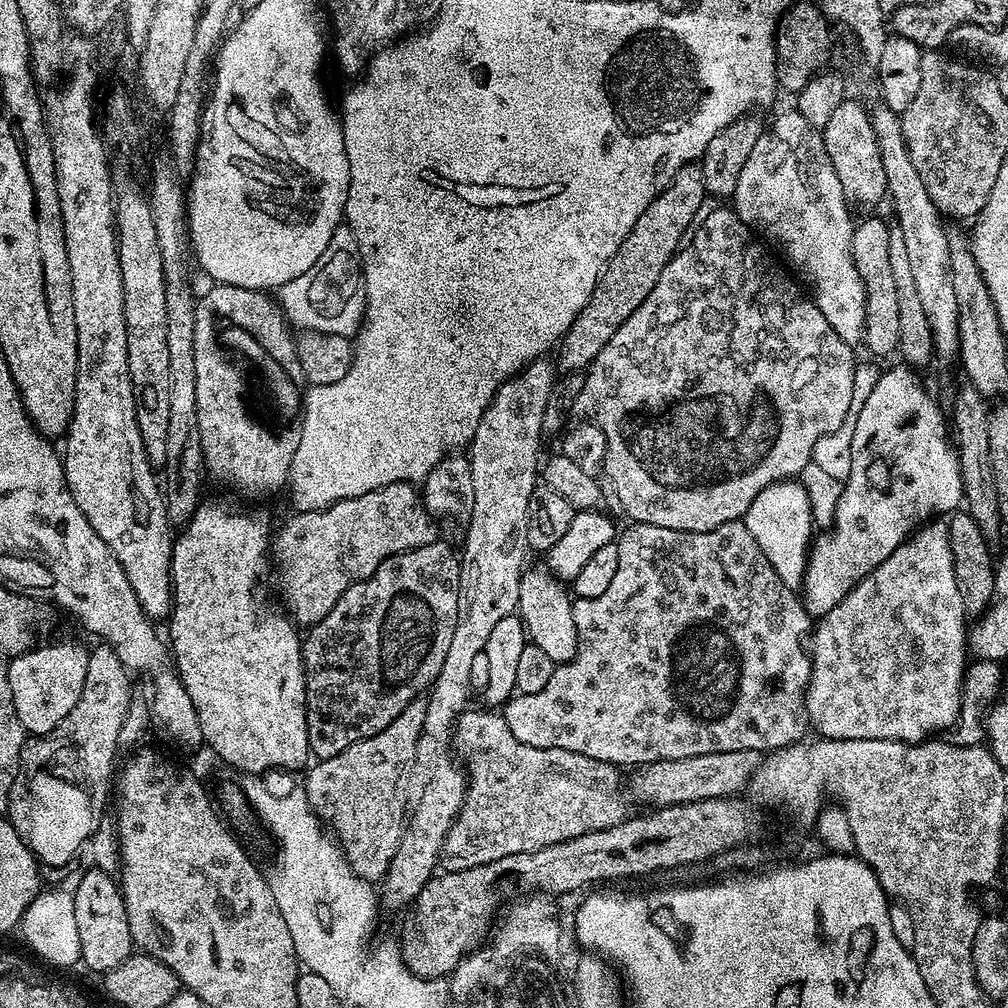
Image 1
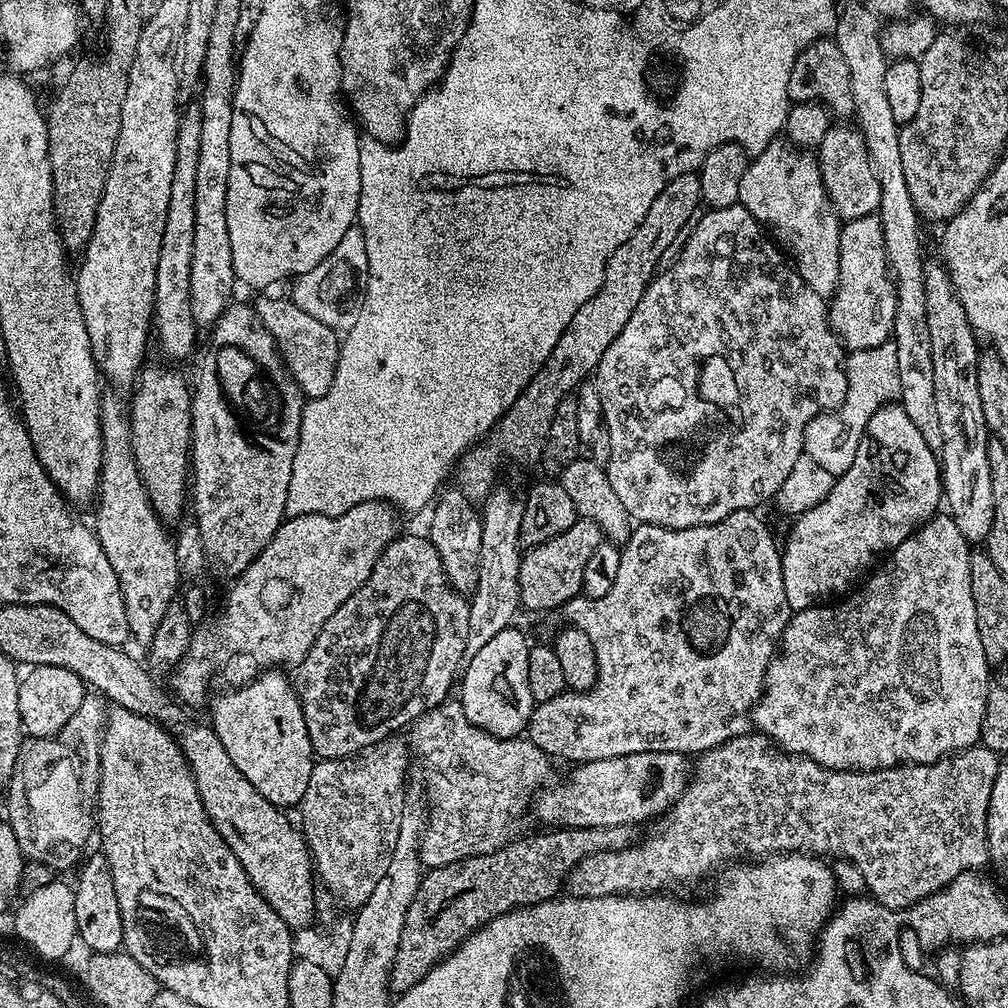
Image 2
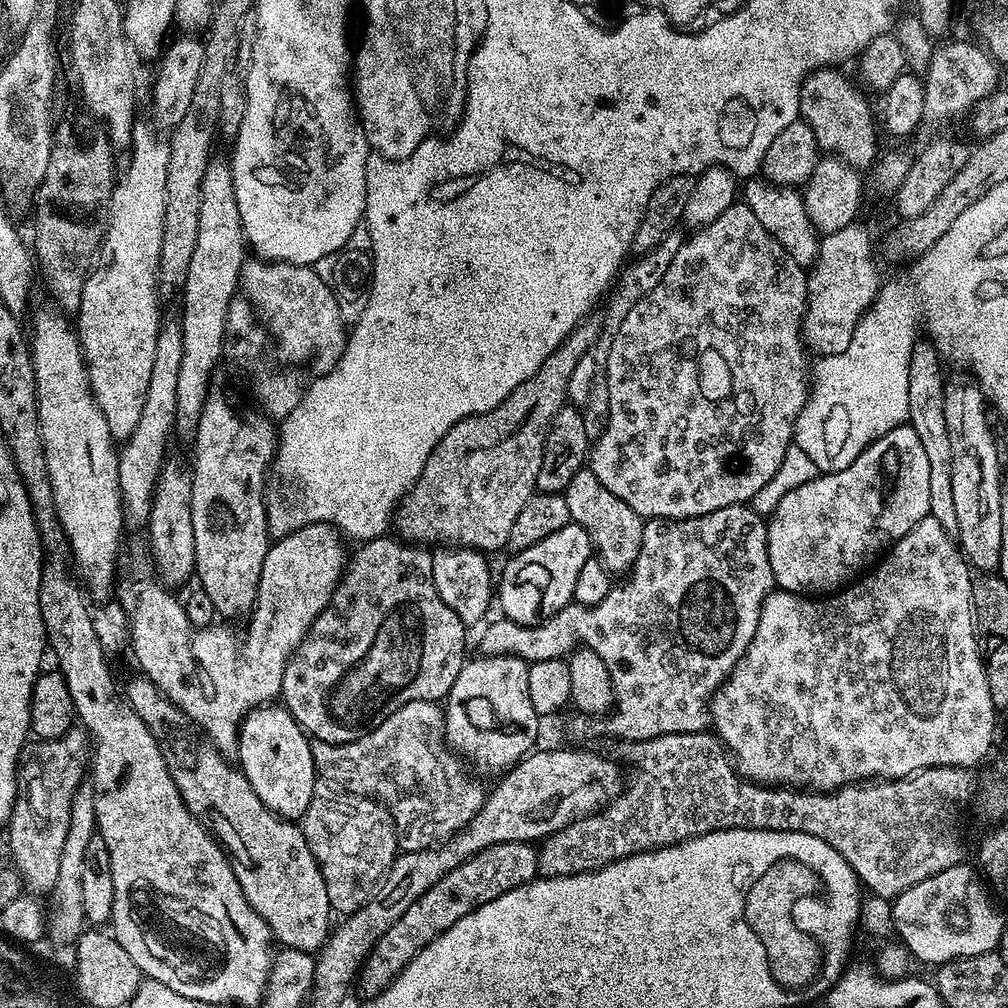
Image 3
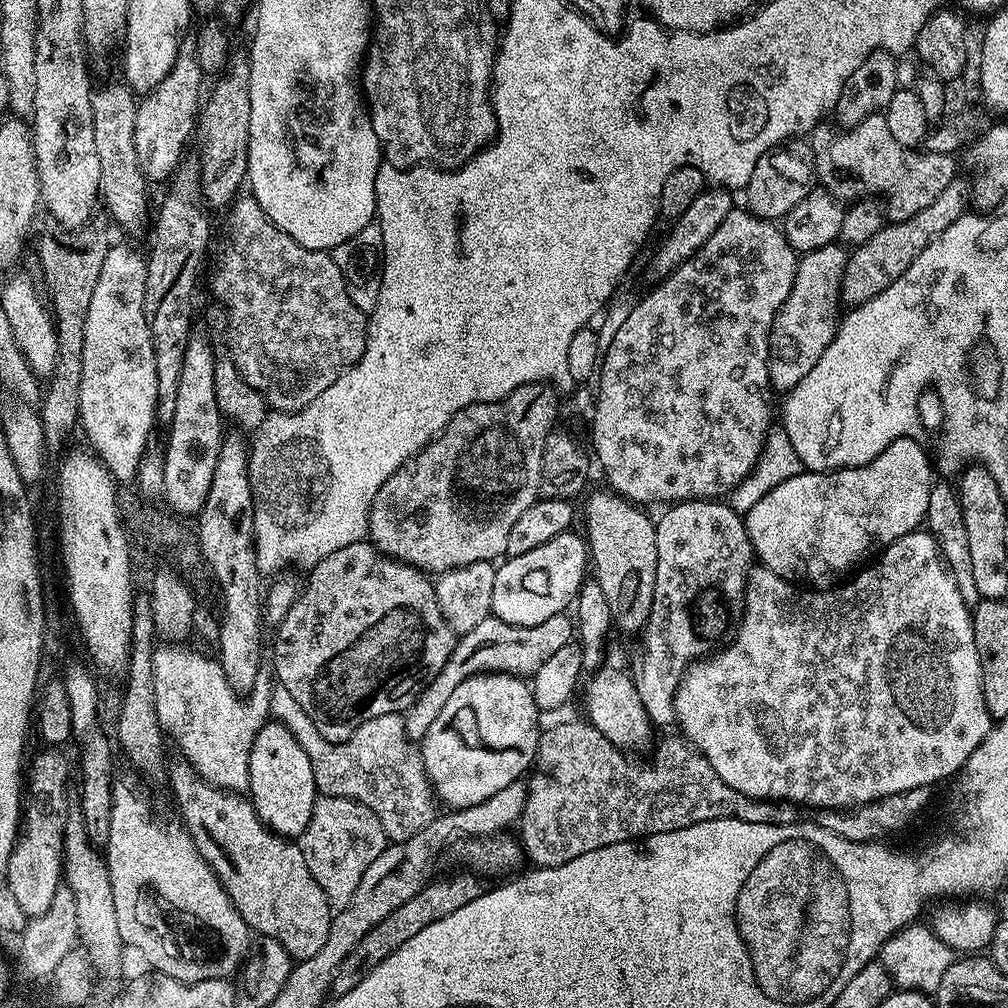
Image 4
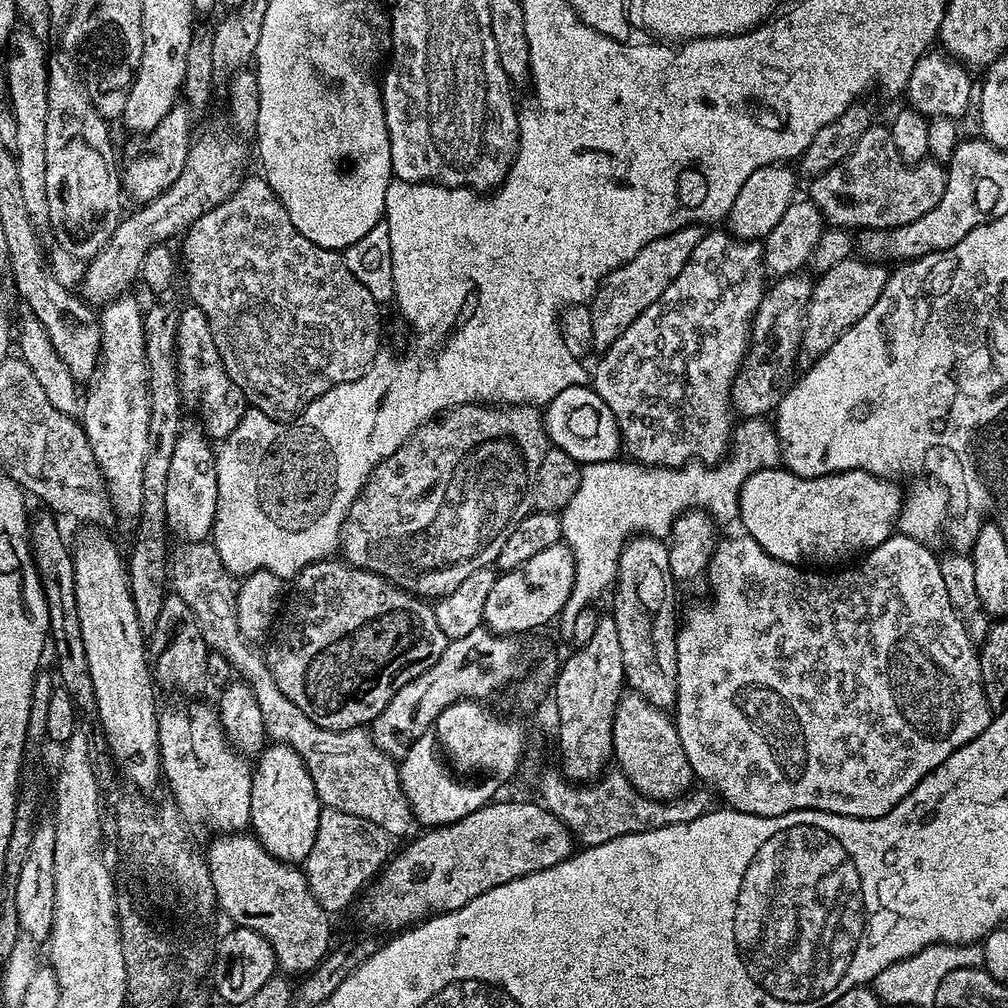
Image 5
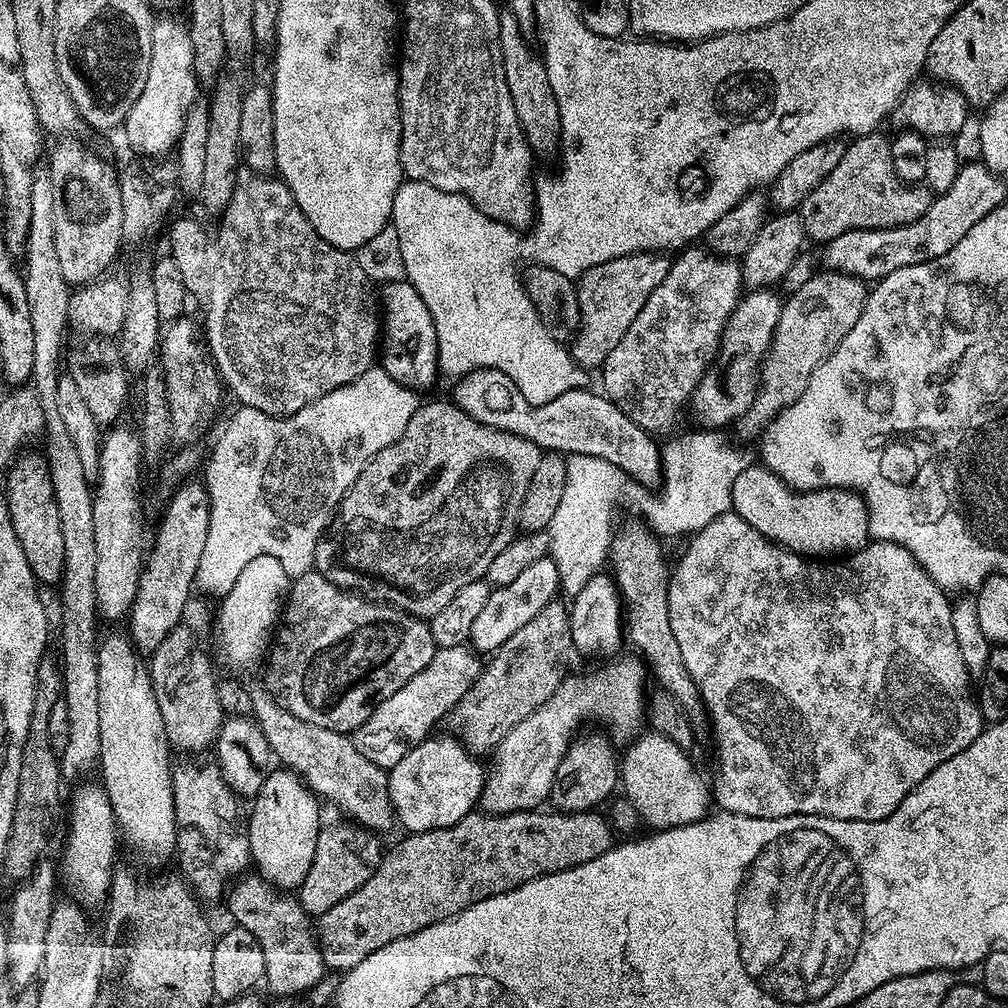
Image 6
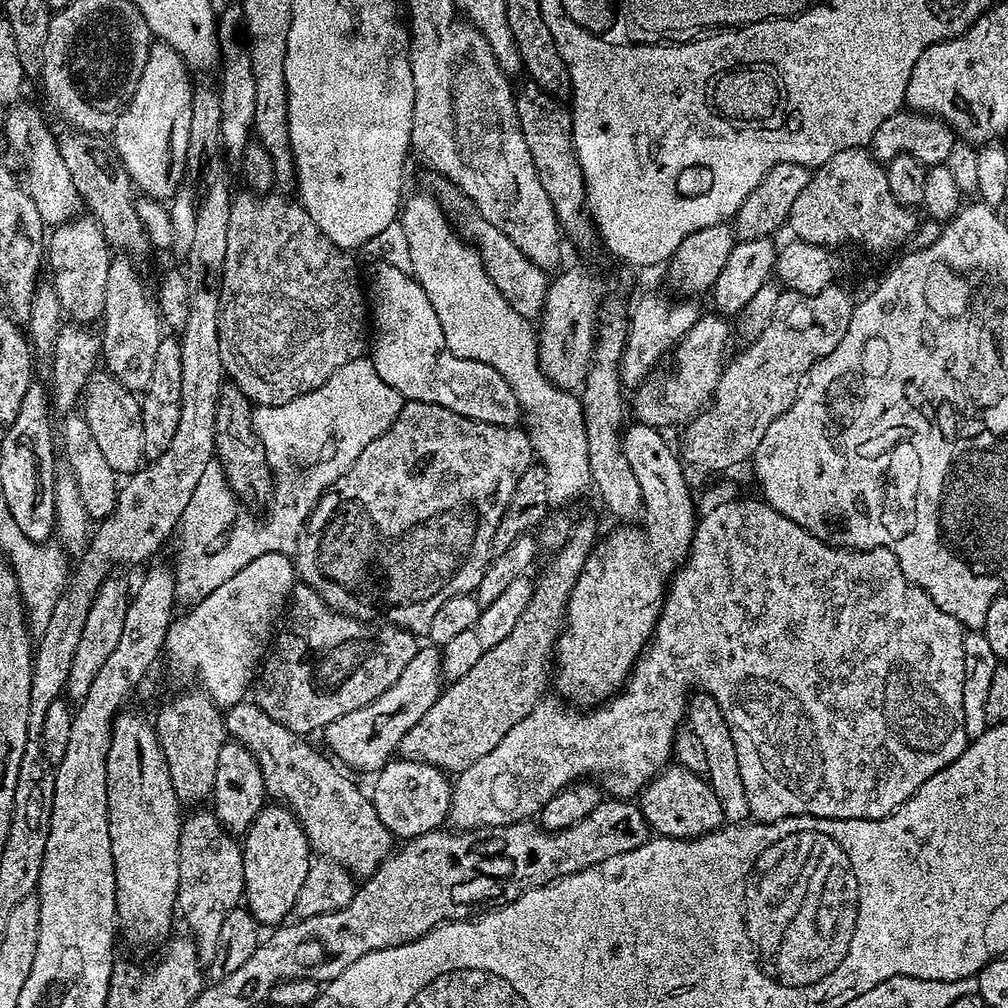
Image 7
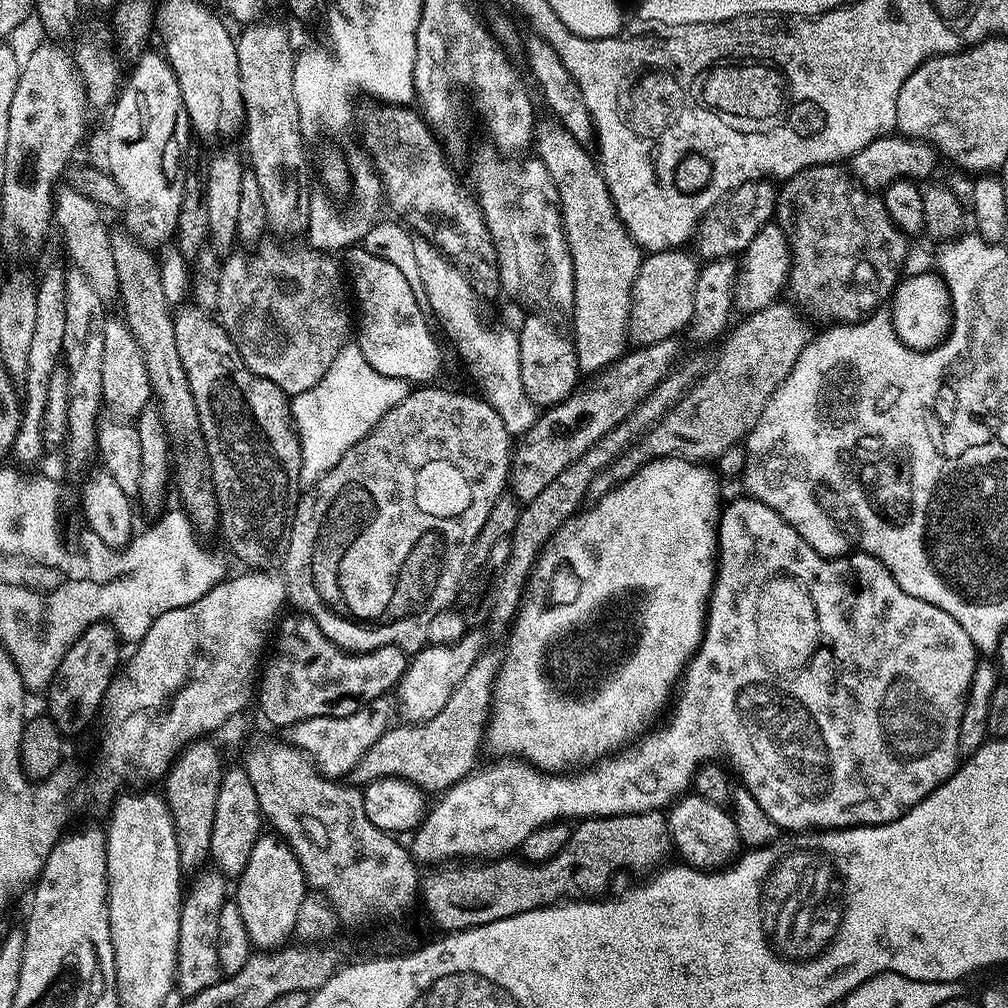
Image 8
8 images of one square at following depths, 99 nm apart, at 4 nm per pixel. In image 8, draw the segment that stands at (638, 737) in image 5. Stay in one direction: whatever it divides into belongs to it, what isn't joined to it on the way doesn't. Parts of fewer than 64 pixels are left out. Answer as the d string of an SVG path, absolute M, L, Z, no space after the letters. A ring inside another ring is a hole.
M685 794L667 809L666 819L668 821L668 835L672 837L675 851L680 851L679 859L683 863L692 868L719 870L737 859L738 849L741 847L738 826L734 826L731 811L725 810L721 805L695 794Z

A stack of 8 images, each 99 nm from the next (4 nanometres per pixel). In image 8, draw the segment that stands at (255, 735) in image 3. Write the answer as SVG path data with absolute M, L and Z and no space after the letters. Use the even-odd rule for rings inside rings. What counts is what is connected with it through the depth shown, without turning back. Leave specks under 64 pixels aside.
M265 831L254 842L246 870L234 884L234 899L238 910L242 910L242 922L246 922L246 934L253 949L275 950L285 943L287 936L296 931L298 906L306 894L304 871L294 850L275 831Z

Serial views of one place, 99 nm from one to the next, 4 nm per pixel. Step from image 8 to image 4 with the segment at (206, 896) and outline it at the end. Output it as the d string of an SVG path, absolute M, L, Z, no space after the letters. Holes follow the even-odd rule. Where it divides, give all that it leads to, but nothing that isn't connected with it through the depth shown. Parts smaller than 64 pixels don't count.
M188 646L157 647L153 654L154 691L157 703L157 716L160 726L174 743L180 747L183 759L198 773L207 784L215 788L225 788L227 792L248 792L250 782L250 750L254 738L269 719L270 694L274 684L267 675L257 677L252 691L243 696L226 682L219 659L191 652Z

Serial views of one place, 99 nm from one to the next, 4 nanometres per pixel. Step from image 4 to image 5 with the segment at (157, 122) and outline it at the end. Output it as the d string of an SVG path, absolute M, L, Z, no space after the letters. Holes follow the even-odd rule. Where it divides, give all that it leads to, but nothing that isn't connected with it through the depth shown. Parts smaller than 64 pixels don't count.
M178 102L154 126L154 130L143 134L136 134L131 137L132 141L122 148L122 188L136 199L137 205L149 204L158 194L162 194L170 186L174 186L174 181L178 174L182 174L182 166L186 166L186 154L192 133L193 113L187 103Z

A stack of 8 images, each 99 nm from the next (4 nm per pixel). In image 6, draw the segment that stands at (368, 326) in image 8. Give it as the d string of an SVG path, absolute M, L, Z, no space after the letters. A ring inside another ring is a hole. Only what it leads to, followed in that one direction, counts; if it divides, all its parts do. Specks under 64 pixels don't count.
M407 279L391 280L382 291L382 367L392 380L413 390L428 388L438 377L438 342L434 318L422 302L422 294ZM493 368L474 370L459 377L455 384L456 389L450 395L451 403L470 414L470 418L503 432L518 434L537 444L541 450L573 456L593 456L618 466L635 483L640 479L640 452L616 452L616 448L608 452L608 448L604 448L604 440L608 440L608 436L616 436L616 428L620 428L620 424L596 424L596 420L592 420L592 424L540 424L540 416L532 412L534 404L522 398L522 390L518 390L518 386L514 386L506 374ZM604 432L608 432L608 436L604 436Z

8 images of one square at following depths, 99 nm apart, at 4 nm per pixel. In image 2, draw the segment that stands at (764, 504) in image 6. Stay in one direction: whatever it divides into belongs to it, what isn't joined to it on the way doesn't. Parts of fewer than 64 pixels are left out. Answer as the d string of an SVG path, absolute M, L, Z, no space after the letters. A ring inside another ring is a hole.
M889 402L883 405L864 427L864 437L858 442L852 465L836 477L836 485L818 506L807 508L795 517L796 525L789 530L788 541L782 544L780 565L789 609L815 608L828 598L823 596L840 592L847 584L855 585L865 575L864 567L879 552L887 553L898 547L924 521L937 515L939 504L941 507L942 465L937 453L928 445L903 404Z

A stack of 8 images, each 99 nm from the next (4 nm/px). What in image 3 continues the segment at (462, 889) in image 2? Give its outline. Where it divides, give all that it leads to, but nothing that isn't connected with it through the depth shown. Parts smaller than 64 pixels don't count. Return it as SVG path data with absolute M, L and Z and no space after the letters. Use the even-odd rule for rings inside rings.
M506 842L495 844L478 854L474 854L466 862L462 862L450 874L446 874L398 922L394 922L376 939L372 951L368 953L358 973L358 988L360 984L361 997L371 998L377 996L414 957L424 949L434 938L438 938L454 922L460 918L466 918L478 906L486 906L486 902L494 902L508 890L514 890L518 886L528 884L537 879L536 871L537 849L531 843L519 844L518 842Z

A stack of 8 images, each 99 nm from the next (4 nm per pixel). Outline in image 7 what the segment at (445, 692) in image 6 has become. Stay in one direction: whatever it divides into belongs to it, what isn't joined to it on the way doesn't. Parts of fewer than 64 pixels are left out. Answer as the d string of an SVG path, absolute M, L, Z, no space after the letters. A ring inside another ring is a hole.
M417 647L416 657L411 660L410 666L406 666L406 670L402 670L398 682L394 682L394 686L390 686L386 694L378 694L374 702L358 710L350 710L350 714L342 714L342 718L334 718L334 722L324 727L322 737L328 743L327 751L341 765L349 764L344 766L369 774L379 772L393 759L406 732L418 723L426 710L430 710L439 698L442 691L442 652L439 647L427 647Z

